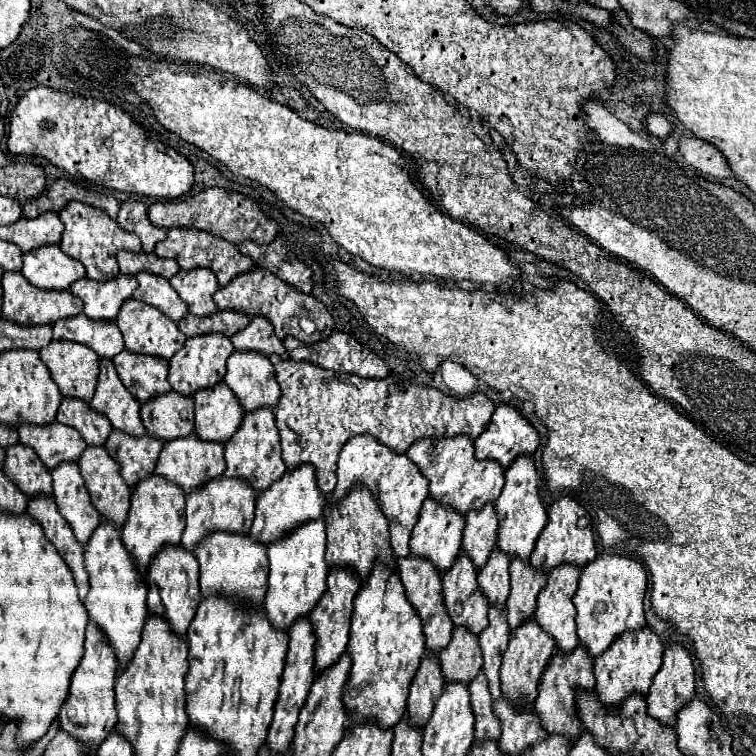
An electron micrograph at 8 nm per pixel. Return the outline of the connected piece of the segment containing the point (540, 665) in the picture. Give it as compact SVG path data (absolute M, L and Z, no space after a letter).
M533 616L531 620L525 620L521 628L515 628L509 634L509 646L503 654L503 664L501 664L501 690L507 696L507 700L511 700L513 704L523 704L523 702L533 702L537 698L537 684L553 650L555 650L553 636L543 632L543 628L535 622Z

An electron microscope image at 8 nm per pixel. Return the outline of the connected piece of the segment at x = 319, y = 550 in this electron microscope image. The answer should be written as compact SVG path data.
M309 520L289 530L283 538L267 546L269 554L269 588L265 594L265 612L275 628L287 630L295 618L307 616L325 592L327 562L325 562L325 522Z

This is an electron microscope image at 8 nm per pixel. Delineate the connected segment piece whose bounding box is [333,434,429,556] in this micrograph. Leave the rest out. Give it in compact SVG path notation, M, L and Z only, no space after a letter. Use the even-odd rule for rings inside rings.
M357 434L345 442L341 448L339 460L337 460L337 486L333 492L333 498L339 500L347 494L351 484L363 482L367 488L371 488L373 496L377 498L383 514L389 520L389 532L391 532L391 548L395 556L407 556L409 554L409 540L411 530L419 520L419 510L423 500L429 494L427 478L419 472L419 468L409 460L405 452L397 454L391 448L383 446L379 440L375 440L371 434Z

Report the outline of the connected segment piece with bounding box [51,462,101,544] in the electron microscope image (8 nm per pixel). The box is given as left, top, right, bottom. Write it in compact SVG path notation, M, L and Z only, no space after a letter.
M63 462L53 472L53 498L61 516L71 524L77 540L87 544L87 536L95 530L101 514L91 504L89 490L79 472L77 462Z

